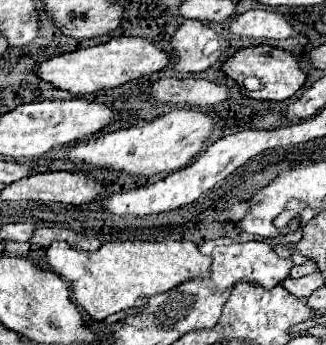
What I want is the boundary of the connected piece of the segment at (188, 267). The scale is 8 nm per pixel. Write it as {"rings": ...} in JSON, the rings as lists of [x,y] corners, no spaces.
{"rings":[[[56,241],[46,249],[46,253],[48,253],[46,257],[48,267],[70,283],[76,303],[84,307],[84,311],[96,321],[102,321],[108,315],[114,315],[130,307],[146,305],[148,297],[170,291],[172,287],[186,283],[188,279],[196,279],[196,277],[200,279],[210,275],[210,257],[202,255],[198,245],[192,241],[112,241],[112,243],[104,243],[94,253],[78,251],[64,241]]]}

